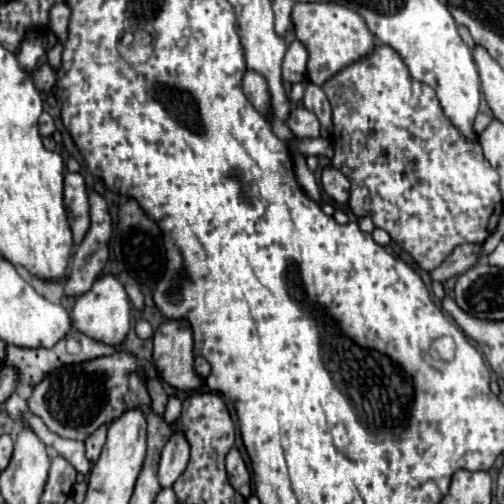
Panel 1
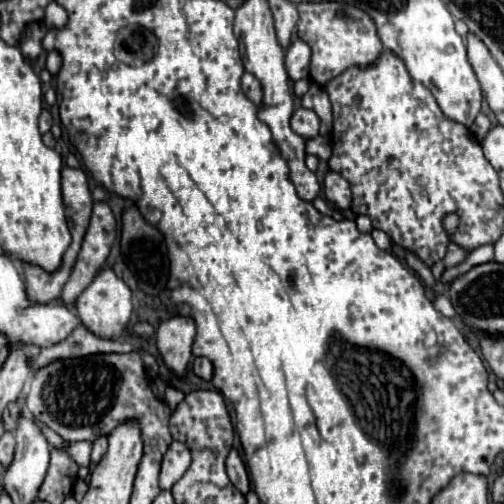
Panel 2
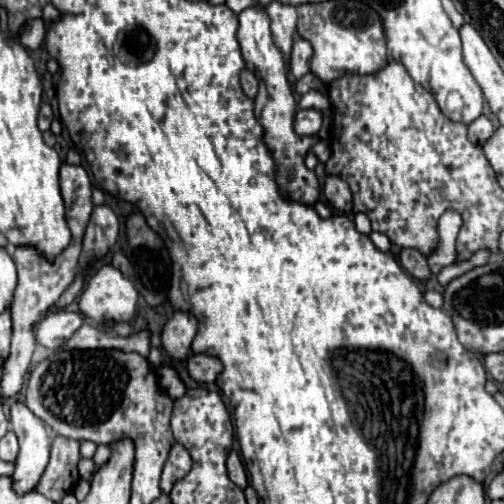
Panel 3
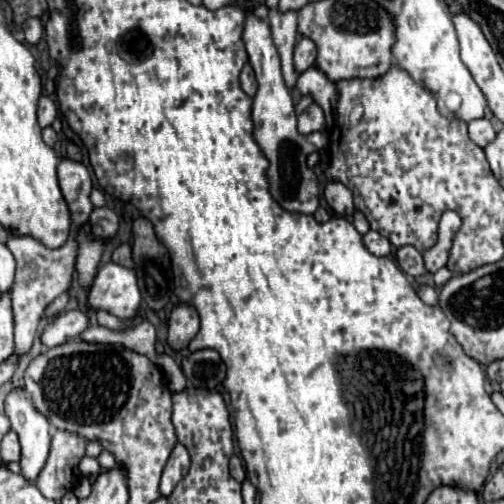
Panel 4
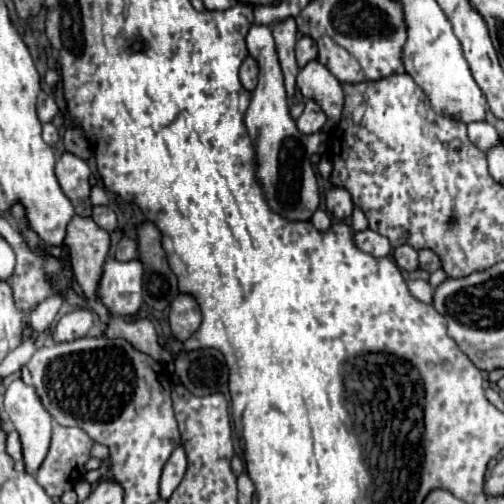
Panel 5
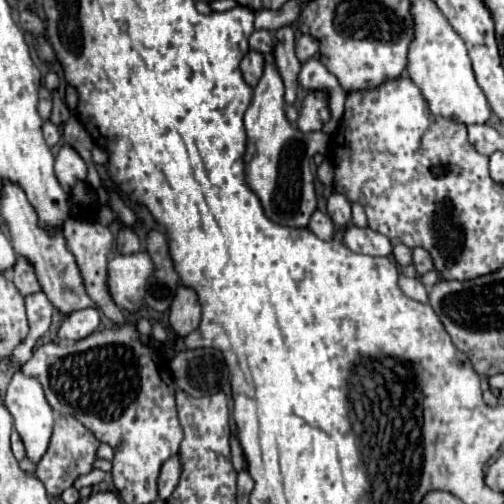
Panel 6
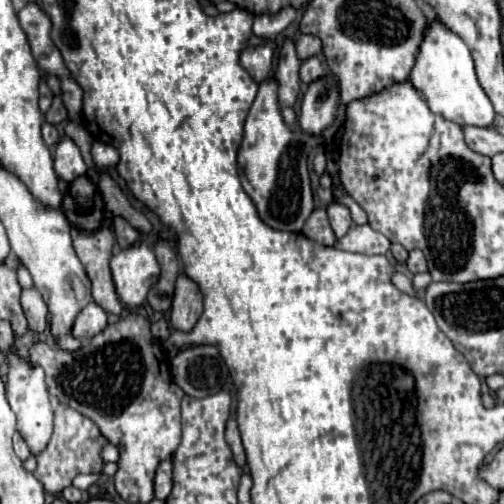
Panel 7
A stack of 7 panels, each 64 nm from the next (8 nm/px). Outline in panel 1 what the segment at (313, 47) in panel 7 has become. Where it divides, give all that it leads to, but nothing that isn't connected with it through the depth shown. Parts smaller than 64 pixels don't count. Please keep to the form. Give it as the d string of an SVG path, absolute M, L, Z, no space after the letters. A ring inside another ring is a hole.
M294 40L284 56L284 64L282 64L282 78L288 84L298 84L306 80L306 62L308 62L308 52L306 48Z

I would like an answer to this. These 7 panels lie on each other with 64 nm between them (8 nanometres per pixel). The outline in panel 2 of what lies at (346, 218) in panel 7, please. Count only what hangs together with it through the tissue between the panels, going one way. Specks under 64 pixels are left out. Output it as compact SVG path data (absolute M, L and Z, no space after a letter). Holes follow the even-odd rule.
M328 172L324 178L324 194L330 202L336 204L336 208L346 210L350 208L352 194L350 194L350 184L338 174L338 172Z

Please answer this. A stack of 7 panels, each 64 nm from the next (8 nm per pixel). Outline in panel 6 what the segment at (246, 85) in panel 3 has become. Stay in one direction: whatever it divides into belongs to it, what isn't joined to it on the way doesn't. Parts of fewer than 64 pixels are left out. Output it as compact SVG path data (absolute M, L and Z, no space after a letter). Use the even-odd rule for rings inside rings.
M248 52L240 64L244 82L254 88L262 76L262 68L264 68L264 56L258 52Z

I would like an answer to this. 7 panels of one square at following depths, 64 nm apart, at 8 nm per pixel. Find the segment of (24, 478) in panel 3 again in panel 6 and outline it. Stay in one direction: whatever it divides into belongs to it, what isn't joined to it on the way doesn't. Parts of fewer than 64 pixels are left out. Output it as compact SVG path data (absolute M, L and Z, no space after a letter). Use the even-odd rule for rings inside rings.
M20 370L14 372L6 396L4 396L4 406L8 408L8 412L14 418L14 428L18 430L24 448L26 448L26 456L30 458L32 464L38 464L40 458L44 456L44 452L48 450L50 444L50 436L52 436L52 422L54 422L54 412L48 406L48 402L44 400L44 392L40 388L40 382L36 378L26 378Z

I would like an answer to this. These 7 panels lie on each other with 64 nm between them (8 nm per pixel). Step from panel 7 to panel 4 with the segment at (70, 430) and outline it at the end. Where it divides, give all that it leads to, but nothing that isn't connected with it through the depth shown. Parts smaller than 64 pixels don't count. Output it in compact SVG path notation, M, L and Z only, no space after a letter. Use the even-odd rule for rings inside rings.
M58 430L52 436L50 456L36 480L38 490L46 498L58 502L68 490L74 488L76 482L74 470L78 470L78 462L84 456L84 444L86 444L84 438L70 432Z

